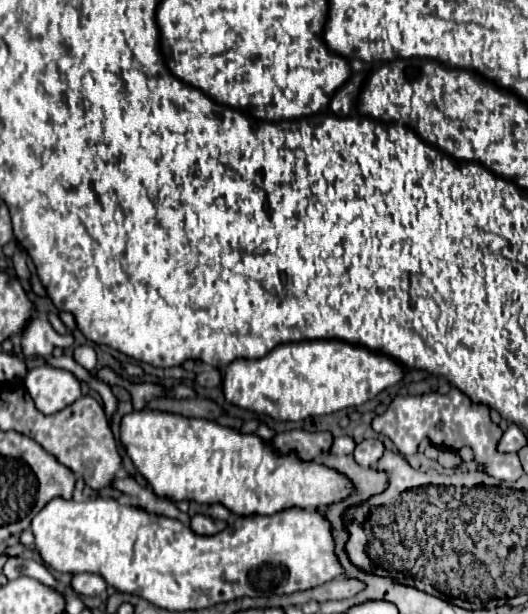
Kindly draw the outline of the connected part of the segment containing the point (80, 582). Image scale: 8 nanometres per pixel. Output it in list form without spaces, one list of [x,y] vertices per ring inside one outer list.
[[[75,574],[71,588],[75,594],[101,596],[109,586],[107,582],[103,582],[103,578],[99,578],[99,574]]]

